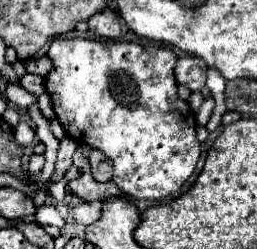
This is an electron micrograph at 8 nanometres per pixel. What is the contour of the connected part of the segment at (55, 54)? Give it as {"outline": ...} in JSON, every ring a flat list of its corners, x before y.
{"outline":[[55,39,47,55,53,59,53,71,45,79,45,87,67,137,103,151,113,161,113,181,131,199,163,199,179,191,199,161,201,143,195,133,195,113,177,95,173,75,177,55,167,47,149,45,147,51,139,43,95,39]]}

